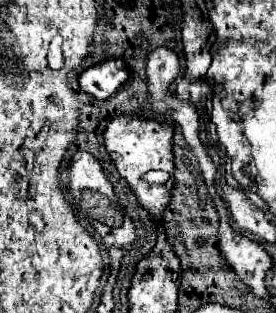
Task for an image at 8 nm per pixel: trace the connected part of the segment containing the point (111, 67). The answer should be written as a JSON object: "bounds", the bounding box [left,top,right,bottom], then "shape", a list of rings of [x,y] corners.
{"bounds":[78,59,130,99],"shape":[[[122,59],[102,61],[90,69],[86,69],[78,81],[82,91],[90,93],[96,99],[108,99],[120,91],[120,87],[130,79],[130,71],[126,69]]]}

